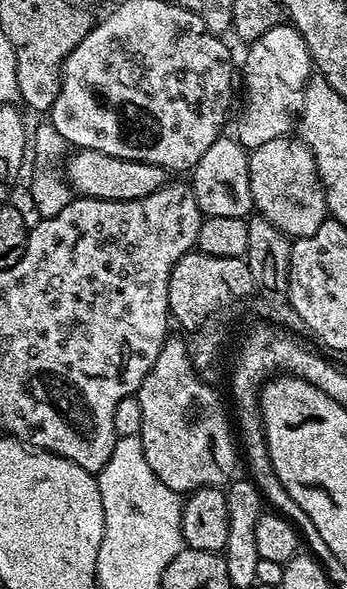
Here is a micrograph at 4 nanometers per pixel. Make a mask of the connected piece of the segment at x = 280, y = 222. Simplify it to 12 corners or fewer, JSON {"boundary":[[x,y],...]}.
{"boundary":[[266,141],[247,163],[254,209],[292,240],[328,221],[313,152]]}

